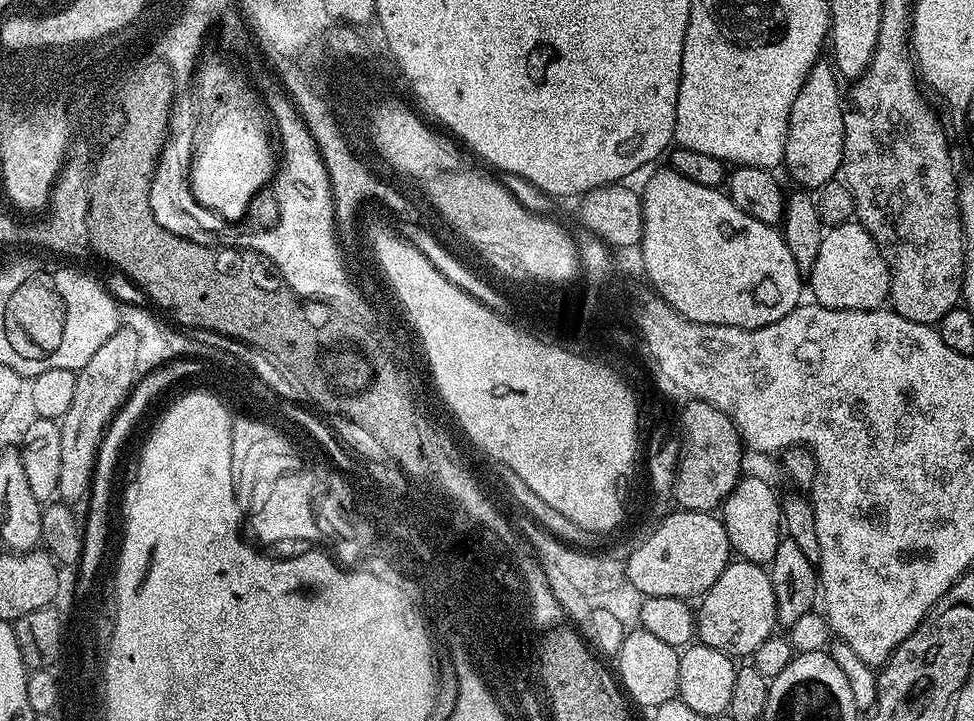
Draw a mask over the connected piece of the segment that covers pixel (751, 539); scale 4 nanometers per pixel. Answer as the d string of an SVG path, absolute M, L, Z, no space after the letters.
M745 475L737 481L732 492L724 499L722 519L729 549L739 559L761 566L771 565L782 539L782 517L778 495L762 477Z

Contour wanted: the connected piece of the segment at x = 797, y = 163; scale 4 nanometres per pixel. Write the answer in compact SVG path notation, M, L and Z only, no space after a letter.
M823 62L813 64L811 70L808 71L808 77L804 80L803 86L797 90L794 102L790 106L788 125L784 135L782 168L788 171L789 178L796 183L796 186L804 190L822 186L822 182L833 179L840 170L842 138L844 137L841 120L842 92L836 89L837 73L827 63L825 64Z

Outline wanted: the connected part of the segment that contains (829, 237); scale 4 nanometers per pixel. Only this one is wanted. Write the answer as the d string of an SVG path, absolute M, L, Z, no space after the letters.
M845 222L829 227L821 235L815 256L811 257L811 299L824 308L838 310L870 310L881 307L886 300L886 269L884 259L858 222Z

